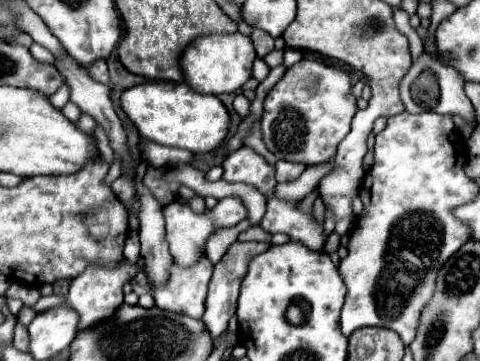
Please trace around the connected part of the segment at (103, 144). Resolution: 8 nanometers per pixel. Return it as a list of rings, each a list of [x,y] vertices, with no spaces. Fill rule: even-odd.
[[[96,126],[94,129],[94,136],[97,140],[99,153],[103,159],[109,163],[109,166],[111,166],[114,163],[114,155],[112,148],[109,146],[109,139],[107,135],[100,126]]]

